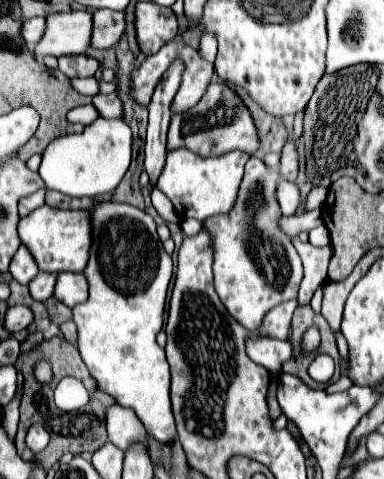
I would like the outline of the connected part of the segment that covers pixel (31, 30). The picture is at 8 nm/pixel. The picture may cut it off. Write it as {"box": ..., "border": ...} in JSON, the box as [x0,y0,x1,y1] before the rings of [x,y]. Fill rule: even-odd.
{"box":[23,17,47,47],"border":[[[33,17],[23,21],[23,39],[27,41],[29,47],[39,43],[39,37],[43,37],[43,31],[47,27],[47,19],[45,17]]]}

